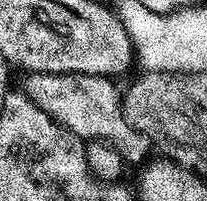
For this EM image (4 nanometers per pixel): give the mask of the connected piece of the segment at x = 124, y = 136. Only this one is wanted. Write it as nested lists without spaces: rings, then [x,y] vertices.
[[[32,73],[25,79],[24,92],[58,125],[63,125],[85,142],[107,141],[120,151],[127,166],[142,167],[151,160],[150,140],[124,119],[122,93],[111,78],[83,73]]]

